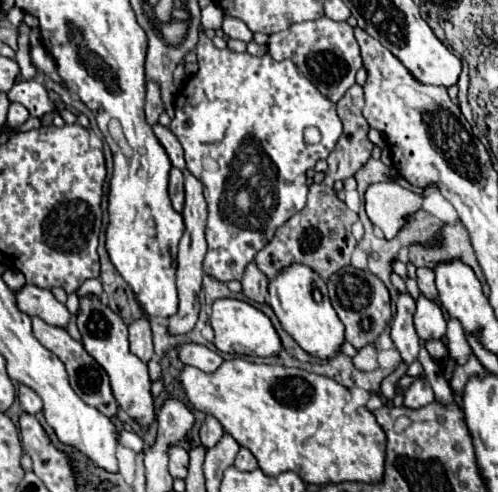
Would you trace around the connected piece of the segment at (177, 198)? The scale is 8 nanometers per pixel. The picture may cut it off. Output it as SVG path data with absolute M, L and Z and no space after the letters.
M178 168L170 170L170 200L176 212L182 212L184 208L184 178Z

